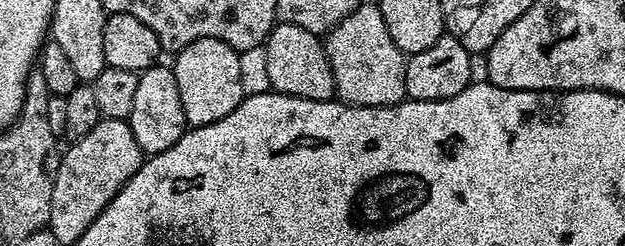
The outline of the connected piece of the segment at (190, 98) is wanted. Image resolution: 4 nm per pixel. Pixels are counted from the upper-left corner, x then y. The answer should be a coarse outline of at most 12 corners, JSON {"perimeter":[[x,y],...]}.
{"perimeter":[[200,38],[173,57],[190,128],[244,99],[237,50]]}

